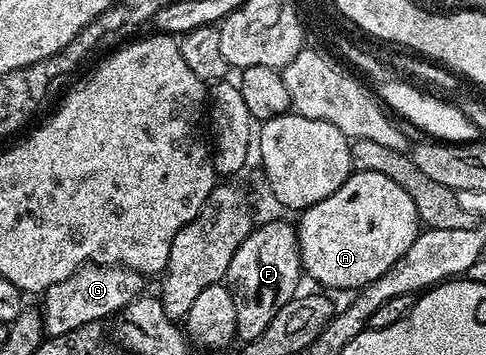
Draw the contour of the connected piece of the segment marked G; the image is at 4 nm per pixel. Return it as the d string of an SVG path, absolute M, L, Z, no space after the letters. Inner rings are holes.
M116 264L82 265L71 276L64 278L64 282L56 282L56 286L48 286L45 292L41 293L43 333L46 336L68 334L68 330L76 330L76 326L84 326L88 322L102 322L113 317L136 297L143 295L142 280L143 273L133 272L130 268Z

